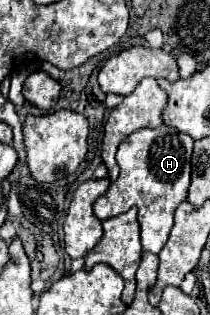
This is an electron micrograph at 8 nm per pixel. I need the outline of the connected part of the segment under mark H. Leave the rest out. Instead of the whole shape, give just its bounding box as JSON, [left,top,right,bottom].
[94,125,194,253]

